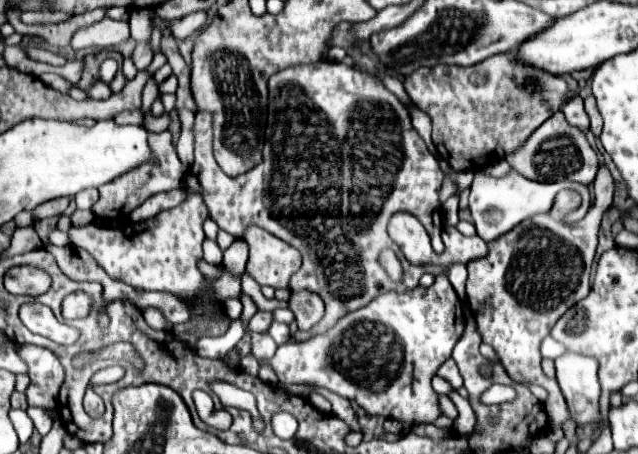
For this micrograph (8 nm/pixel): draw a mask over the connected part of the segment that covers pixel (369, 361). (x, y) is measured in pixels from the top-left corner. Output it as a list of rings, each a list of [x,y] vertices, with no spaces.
[[[437,276],[429,288],[413,288],[405,292],[383,292],[367,306],[349,312],[333,328],[321,332],[309,340],[281,344],[271,360],[259,360],[275,370],[281,384],[313,384],[327,388],[347,400],[355,400],[369,414],[381,414],[385,418],[403,420],[407,424],[429,424],[441,410],[437,406],[437,394],[431,388],[431,378],[439,366],[451,358],[451,352],[465,330],[465,318],[461,302],[449,284],[447,276]]]

